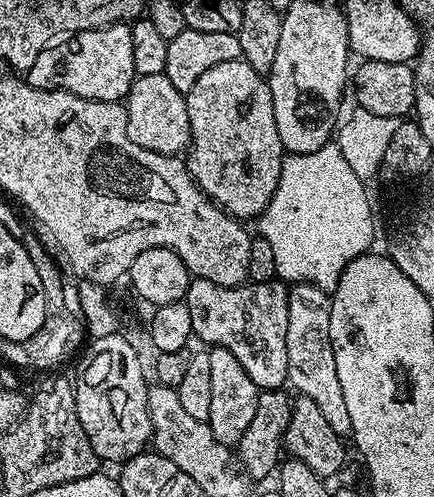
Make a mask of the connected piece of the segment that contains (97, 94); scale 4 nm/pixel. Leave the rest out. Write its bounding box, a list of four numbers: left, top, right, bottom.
[27,22,135,102]

